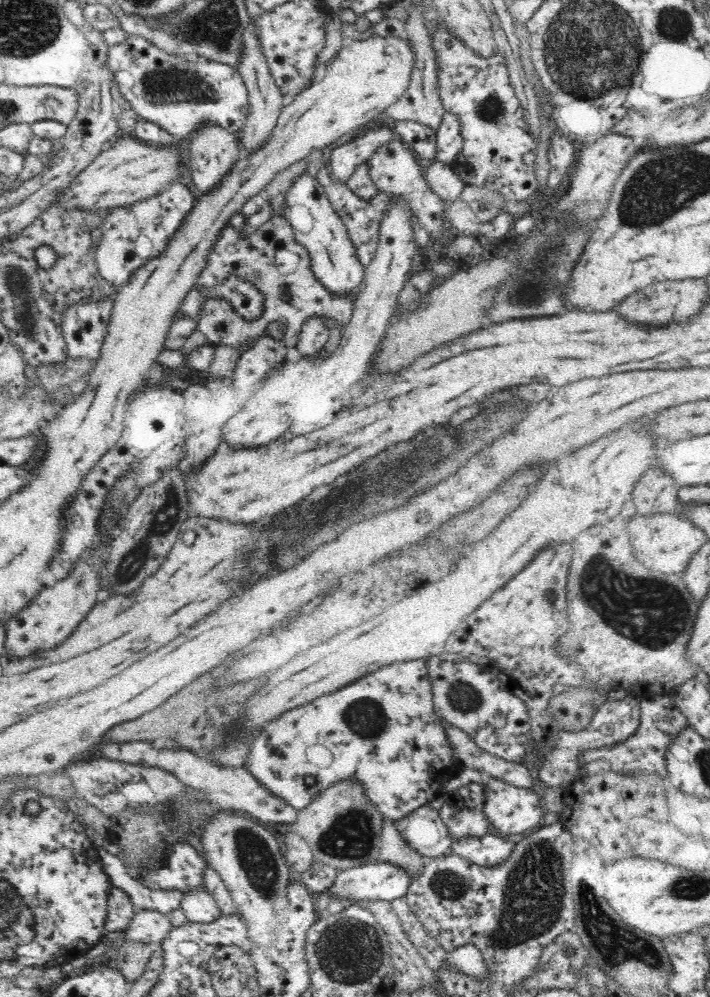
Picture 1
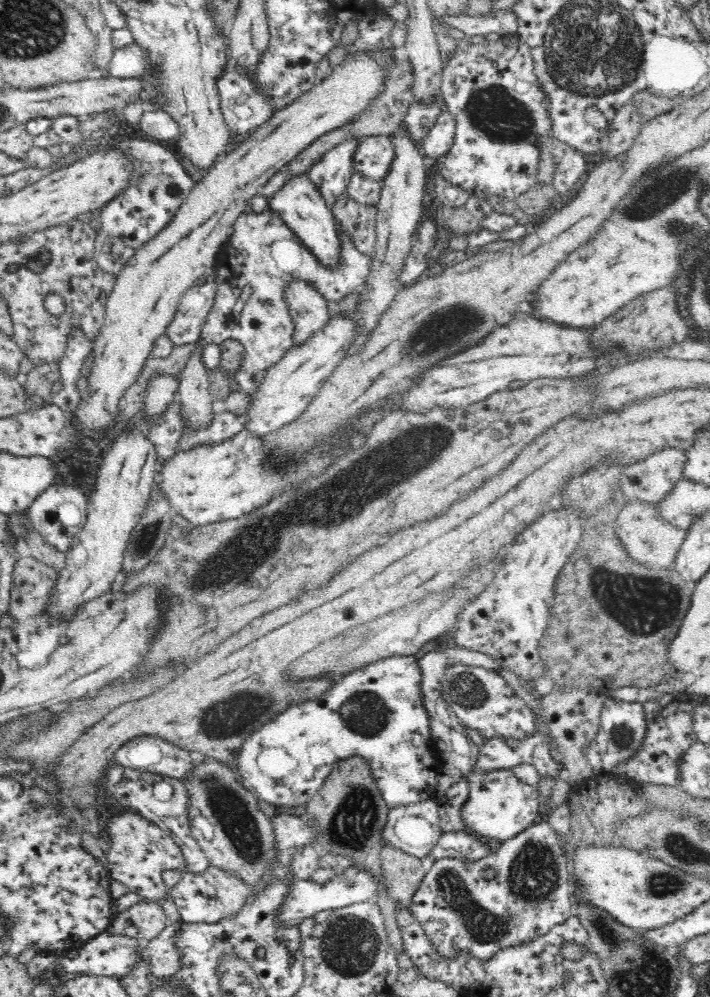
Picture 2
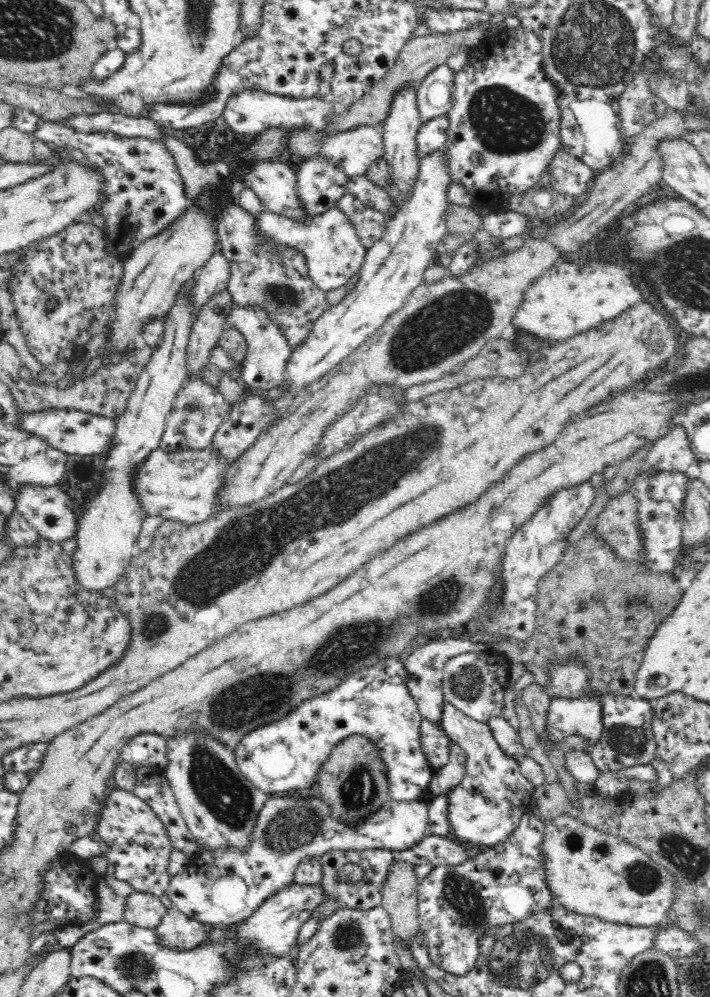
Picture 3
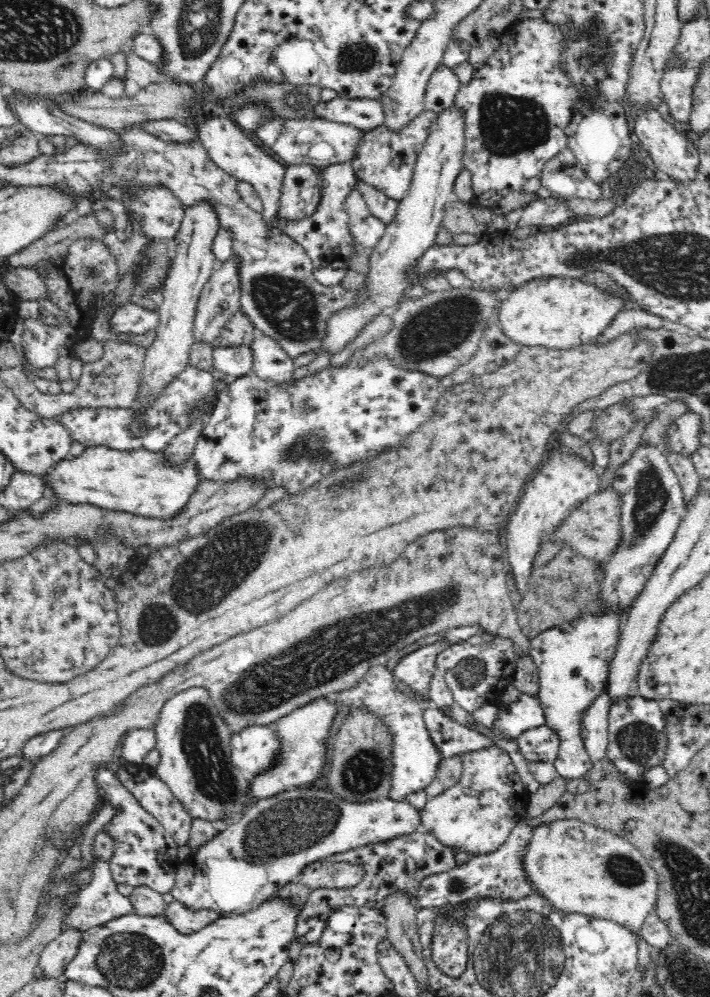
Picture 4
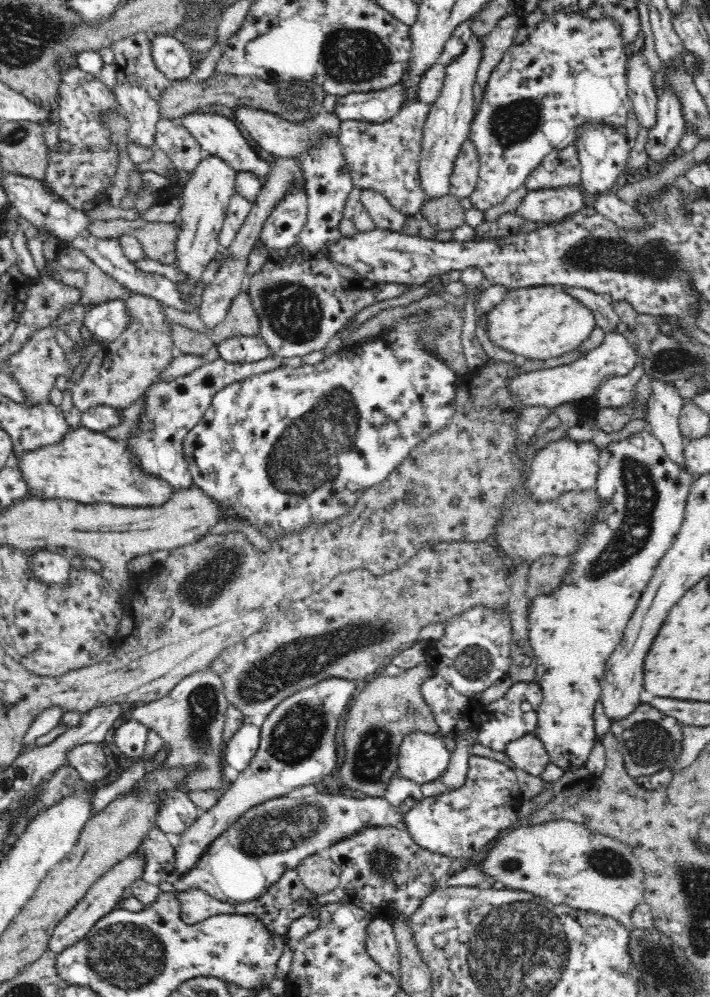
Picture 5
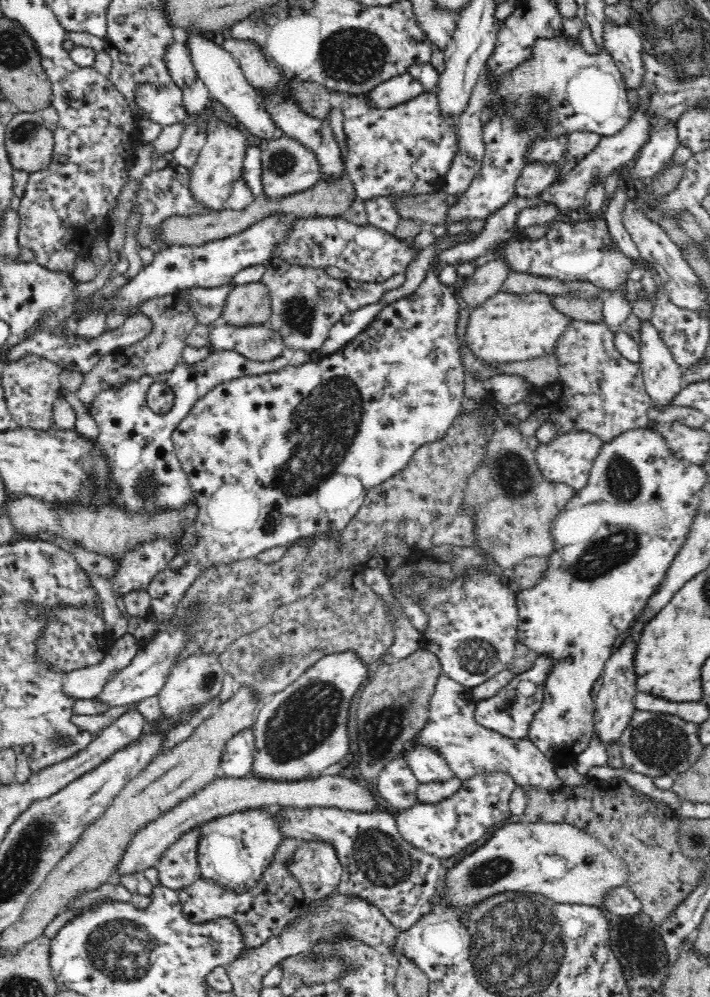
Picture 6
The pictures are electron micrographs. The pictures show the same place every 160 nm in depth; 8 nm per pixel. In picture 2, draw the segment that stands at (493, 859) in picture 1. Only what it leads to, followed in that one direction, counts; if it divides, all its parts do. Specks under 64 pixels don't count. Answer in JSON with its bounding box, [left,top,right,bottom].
[430,831,492,862]

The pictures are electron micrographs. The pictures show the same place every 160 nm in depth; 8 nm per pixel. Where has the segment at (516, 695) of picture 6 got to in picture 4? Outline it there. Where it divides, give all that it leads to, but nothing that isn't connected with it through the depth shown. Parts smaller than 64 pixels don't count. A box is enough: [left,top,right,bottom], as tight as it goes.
[423,693,546,760]

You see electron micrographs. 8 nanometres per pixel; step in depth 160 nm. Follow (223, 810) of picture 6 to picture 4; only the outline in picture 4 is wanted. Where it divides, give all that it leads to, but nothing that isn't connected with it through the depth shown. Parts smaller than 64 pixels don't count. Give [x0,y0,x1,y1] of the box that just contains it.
[35,930,82,980]

